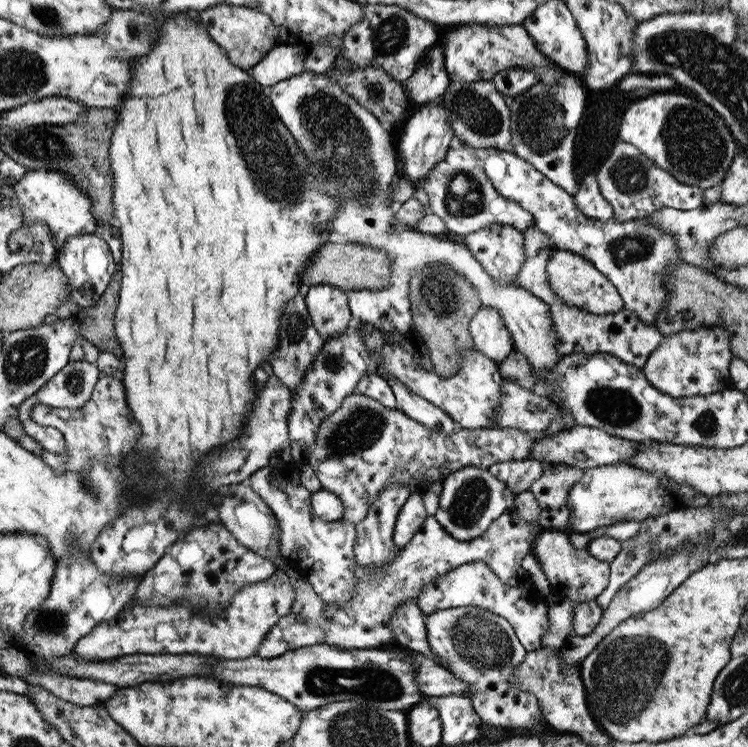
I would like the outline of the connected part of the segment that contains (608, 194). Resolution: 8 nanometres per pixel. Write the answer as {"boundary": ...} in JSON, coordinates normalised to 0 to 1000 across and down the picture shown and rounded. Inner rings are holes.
{"boundary":[[[834,189],[826,190],[821,195],[813,214],[799,228],[797,245],[799,245],[799,253],[802,253],[805,264],[821,280],[820,295],[828,297],[861,293],[885,278],[928,281],[928,278],[940,274],[941,269],[939,252],[906,244],[890,228],[877,225],[874,218],[857,201]]]}

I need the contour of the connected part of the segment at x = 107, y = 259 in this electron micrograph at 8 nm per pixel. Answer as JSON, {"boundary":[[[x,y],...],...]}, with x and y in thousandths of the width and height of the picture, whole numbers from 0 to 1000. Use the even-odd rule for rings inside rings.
{"boundary":[[[107,313],[88,321],[88,327],[76,337],[76,352],[91,371],[95,395],[92,402],[107,412],[120,412],[131,407],[131,400],[146,382],[148,372],[158,361],[144,327],[127,313]]]}

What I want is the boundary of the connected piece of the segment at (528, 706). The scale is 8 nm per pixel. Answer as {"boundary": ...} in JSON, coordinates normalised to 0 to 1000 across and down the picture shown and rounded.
{"boundary":[[[615,811],[584,817],[568,825],[571,858],[588,892],[626,916],[634,952],[646,969],[655,975],[709,976],[722,963],[719,936],[711,928],[682,917],[690,893],[698,892],[706,871],[691,855],[686,838],[636,811]]]}

